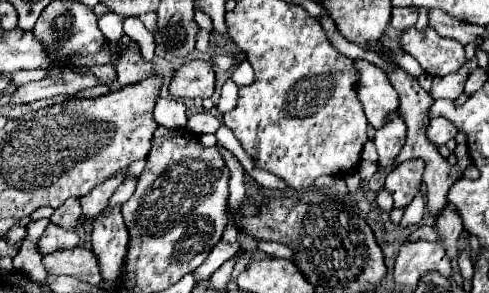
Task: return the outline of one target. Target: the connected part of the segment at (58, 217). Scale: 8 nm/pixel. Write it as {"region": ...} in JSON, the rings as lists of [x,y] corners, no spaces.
{"region":[[[69,198],[65,200],[59,208],[53,210],[51,214],[51,222],[61,224],[61,226],[69,226],[69,228],[77,228],[77,220],[81,216],[81,206],[79,206],[79,198]]]}

